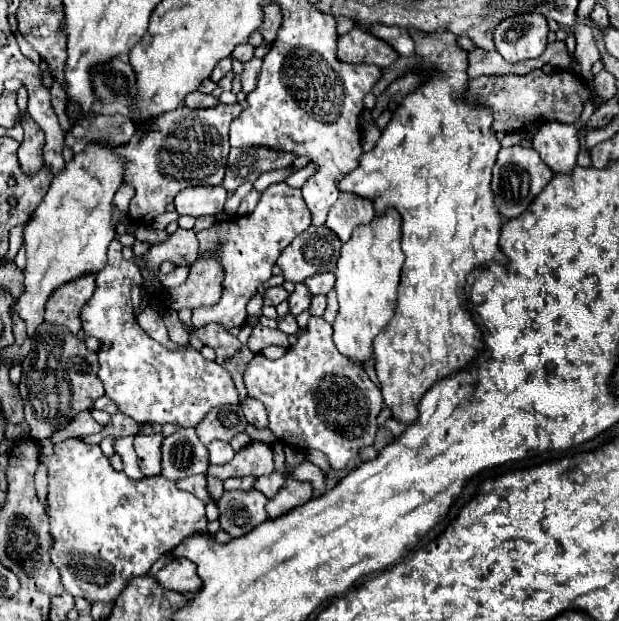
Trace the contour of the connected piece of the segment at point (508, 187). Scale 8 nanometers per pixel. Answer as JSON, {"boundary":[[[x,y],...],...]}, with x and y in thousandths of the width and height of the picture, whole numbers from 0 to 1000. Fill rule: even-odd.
{"boundary":[[[847,235],[811,238],[805,245],[805,258],[795,280],[795,309],[798,309],[798,329],[805,341],[817,354],[840,348],[859,329],[859,322],[885,300],[892,283],[895,277],[872,258],[863,238],[847,238]]]}

